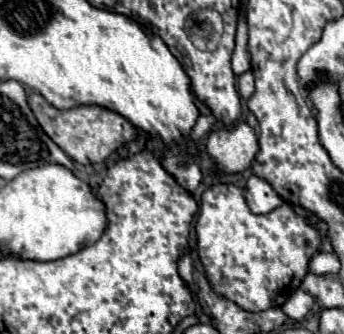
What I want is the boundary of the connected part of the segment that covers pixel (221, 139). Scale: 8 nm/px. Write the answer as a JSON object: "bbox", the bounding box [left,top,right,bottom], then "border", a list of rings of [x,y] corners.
{"bbox":[206,123,258,173],"border":[[[246,123],[208,133],[206,153],[216,163],[216,173],[240,173],[250,167],[258,151],[258,139]]]}

